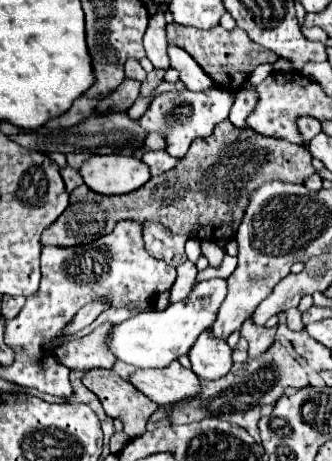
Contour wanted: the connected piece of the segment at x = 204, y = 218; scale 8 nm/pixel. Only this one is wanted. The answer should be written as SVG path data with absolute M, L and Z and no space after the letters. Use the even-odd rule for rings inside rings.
M230 120L216 124L212 136L226 136L226 132L238 136L226 138L226 142L220 142L220 138L208 138L202 140L202 144L194 142L194 148L190 148L170 172L150 178L142 188L130 194L104 196L94 194L86 184L78 186L70 192L70 204L62 216L44 230L42 246L88 244L112 232L114 224L120 220L158 220L170 232L196 240L208 240L208 232L238 232L250 194L260 184L272 180L304 184L304 180L316 172L312 154L298 144L290 144L276 136L264 136L248 128L234 128Z

